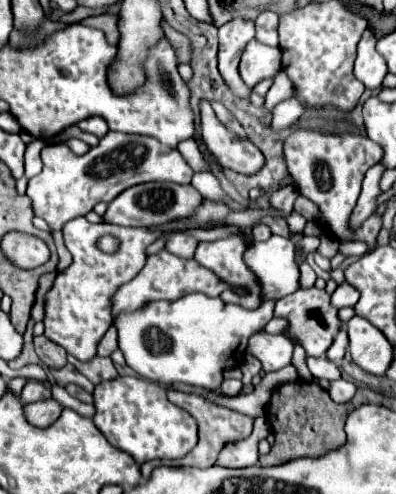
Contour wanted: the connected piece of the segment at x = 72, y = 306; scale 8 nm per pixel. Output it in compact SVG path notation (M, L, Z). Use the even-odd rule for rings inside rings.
M84 217L72 219L62 229L66 247L74 255L70 267L58 273L52 289L46 295L46 337L80 361L88 361L96 355L96 345L112 325L112 297L120 285L132 281L146 263L146 247L154 243L160 233L146 227L114 227L110 223L88 223ZM112 235L120 241L120 249L114 255L106 255L98 249L98 239Z

